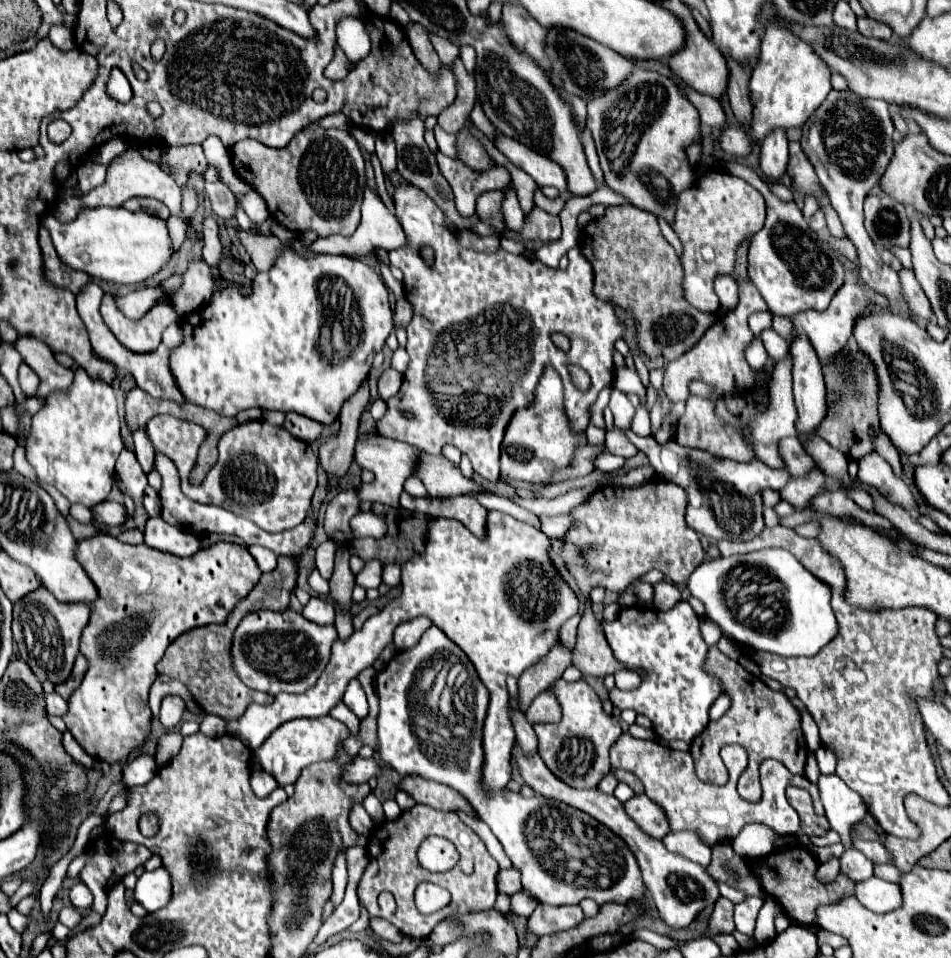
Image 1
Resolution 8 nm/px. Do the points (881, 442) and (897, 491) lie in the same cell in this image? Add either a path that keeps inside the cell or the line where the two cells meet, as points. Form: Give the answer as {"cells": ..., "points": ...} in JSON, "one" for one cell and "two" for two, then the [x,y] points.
{"cells":"two","points":[[874,452],[877,451],[882,458],[889,462],[894,473],[899,478],[905,478]]}

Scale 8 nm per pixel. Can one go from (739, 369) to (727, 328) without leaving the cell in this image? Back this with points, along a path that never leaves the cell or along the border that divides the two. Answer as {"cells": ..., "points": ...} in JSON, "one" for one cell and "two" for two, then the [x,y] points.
{"cells":"one","points":[[730,349]]}

